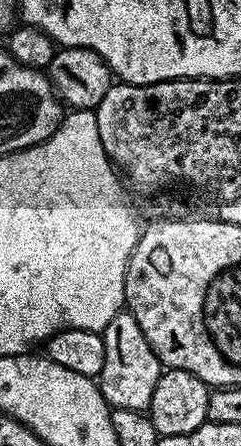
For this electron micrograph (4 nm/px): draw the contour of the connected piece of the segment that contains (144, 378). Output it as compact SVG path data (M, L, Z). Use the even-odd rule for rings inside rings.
M122 310L107 322L101 332L105 353L103 354L103 370L99 377L99 385L103 398L110 409L135 410L145 412L151 398L155 394L155 386L159 382L163 365L161 359L151 350L143 330L139 330L139 322L128 310Z

